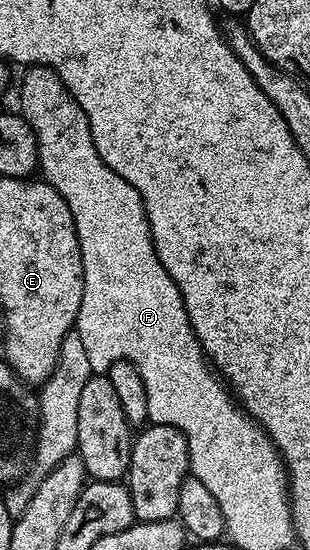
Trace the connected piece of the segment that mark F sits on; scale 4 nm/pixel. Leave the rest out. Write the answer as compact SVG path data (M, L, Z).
M31 65L23 73L26 74L18 89L17 108L38 140L41 180L64 195L64 203L68 203L68 211L72 211L72 223L76 223L80 259L84 267L84 295L80 299L76 330L84 343L92 373L109 374L117 361L132 363L132 367L140 371L144 391L148 391L148 418L155 425L176 427L185 435L190 473L216 471L220 481L226 481L226 489L236 491L236 527L286 525L288 521L294 521L282 455L266 430L236 404L226 382L212 371L206 352L196 339L196 331L192 331L184 299L176 283L172 283L172 275L164 271L164 263L160 263L156 255L141 195L132 183L128 183L128 179L116 175L116 171L100 159L100 151L96 151L96 143L92 139L88 115L68 92L58 72L46 65Z

